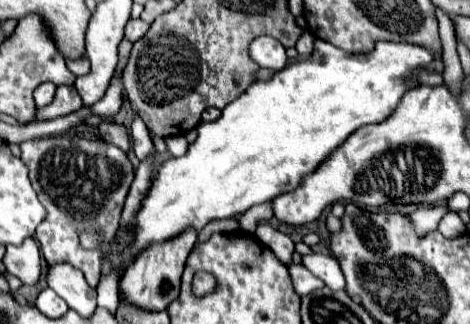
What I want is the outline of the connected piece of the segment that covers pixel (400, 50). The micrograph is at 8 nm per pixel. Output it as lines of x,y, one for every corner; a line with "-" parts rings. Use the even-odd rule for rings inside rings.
317,38
309,58
295,60
281,72
275,72
267,82
253,82
239,98
223,108
219,120
199,124
199,138
189,146
185,156
171,158
159,168
159,174
137,212
137,238
121,254
123,264
128,267
133,256
149,242
169,240
185,228
201,230
211,220
239,216
255,204
269,202
283,192
295,190
303,176
315,172
315,168
319,168
319,164
325,162
357,128
387,120
409,90
407,82
413,74
417,74
417,86
439,86
441,74
425,70
425,64
433,60
435,54
419,44
375,42
375,48
369,54
347,54

